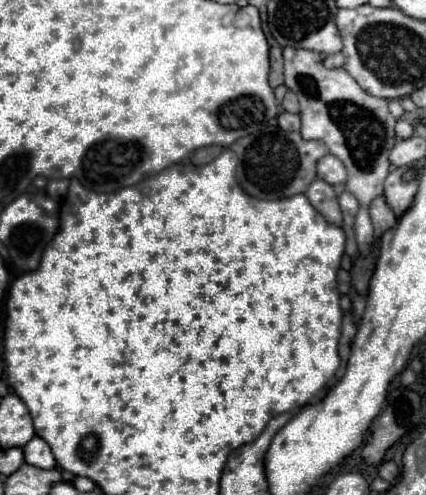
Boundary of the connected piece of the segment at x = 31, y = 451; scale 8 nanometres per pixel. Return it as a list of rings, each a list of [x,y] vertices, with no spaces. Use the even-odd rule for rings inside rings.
[[[40,437],[30,439],[22,449],[24,449],[24,461],[28,465],[40,467],[40,469],[54,469],[56,467],[56,461],[54,461],[50,447]]]

